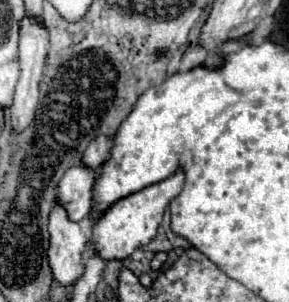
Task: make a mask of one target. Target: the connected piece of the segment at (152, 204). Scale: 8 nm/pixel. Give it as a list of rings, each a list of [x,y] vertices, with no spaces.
[[[176,172],[172,178],[166,178],[162,182],[156,182],[130,196],[116,200],[92,226],[92,242],[90,242],[92,250],[104,260],[126,260],[136,248],[148,244],[156,236],[166,206],[174,196],[180,194],[182,184],[184,174]]]

